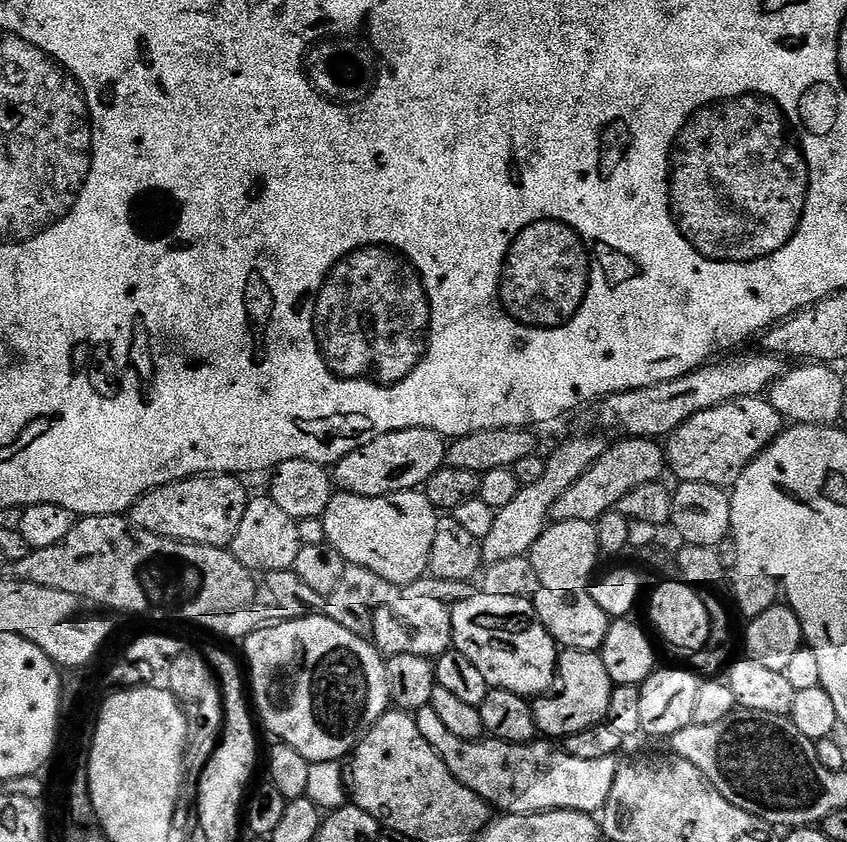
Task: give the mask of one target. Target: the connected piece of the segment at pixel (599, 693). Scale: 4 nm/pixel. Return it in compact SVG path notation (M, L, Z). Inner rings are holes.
M576 650L563 651L558 658L558 676L562 692L550 700L537 697L531 705L532 719L537 731L561 739L580 733L601 723L609 710L609 702L614 689L612 679L606 671L599 653Z

